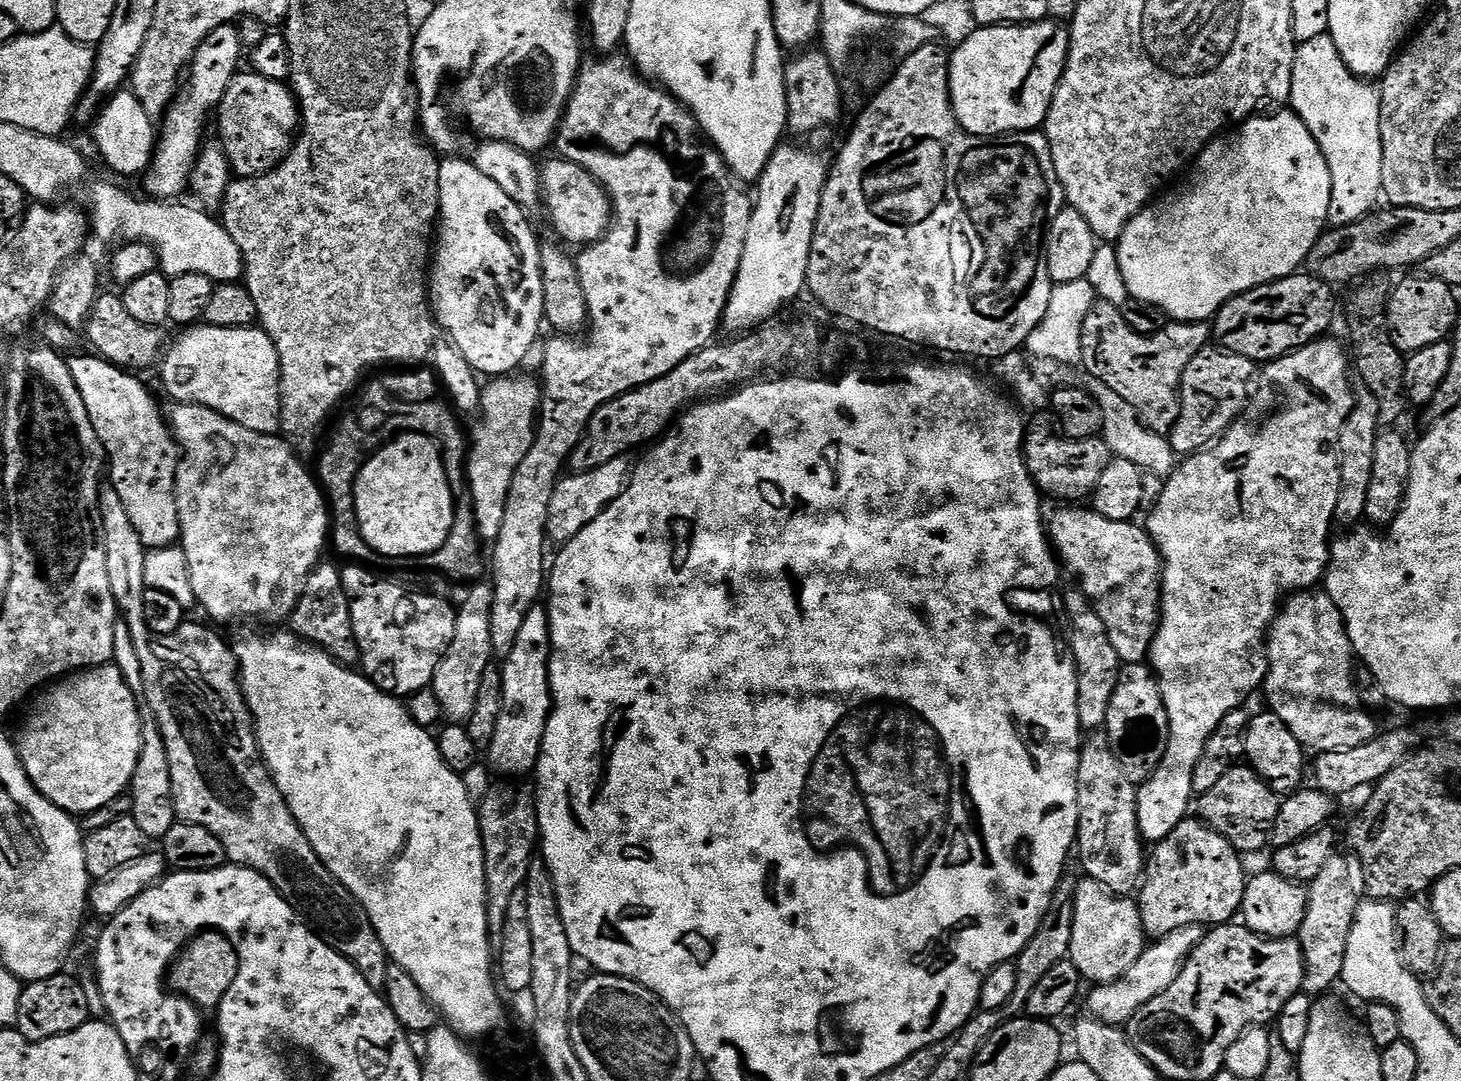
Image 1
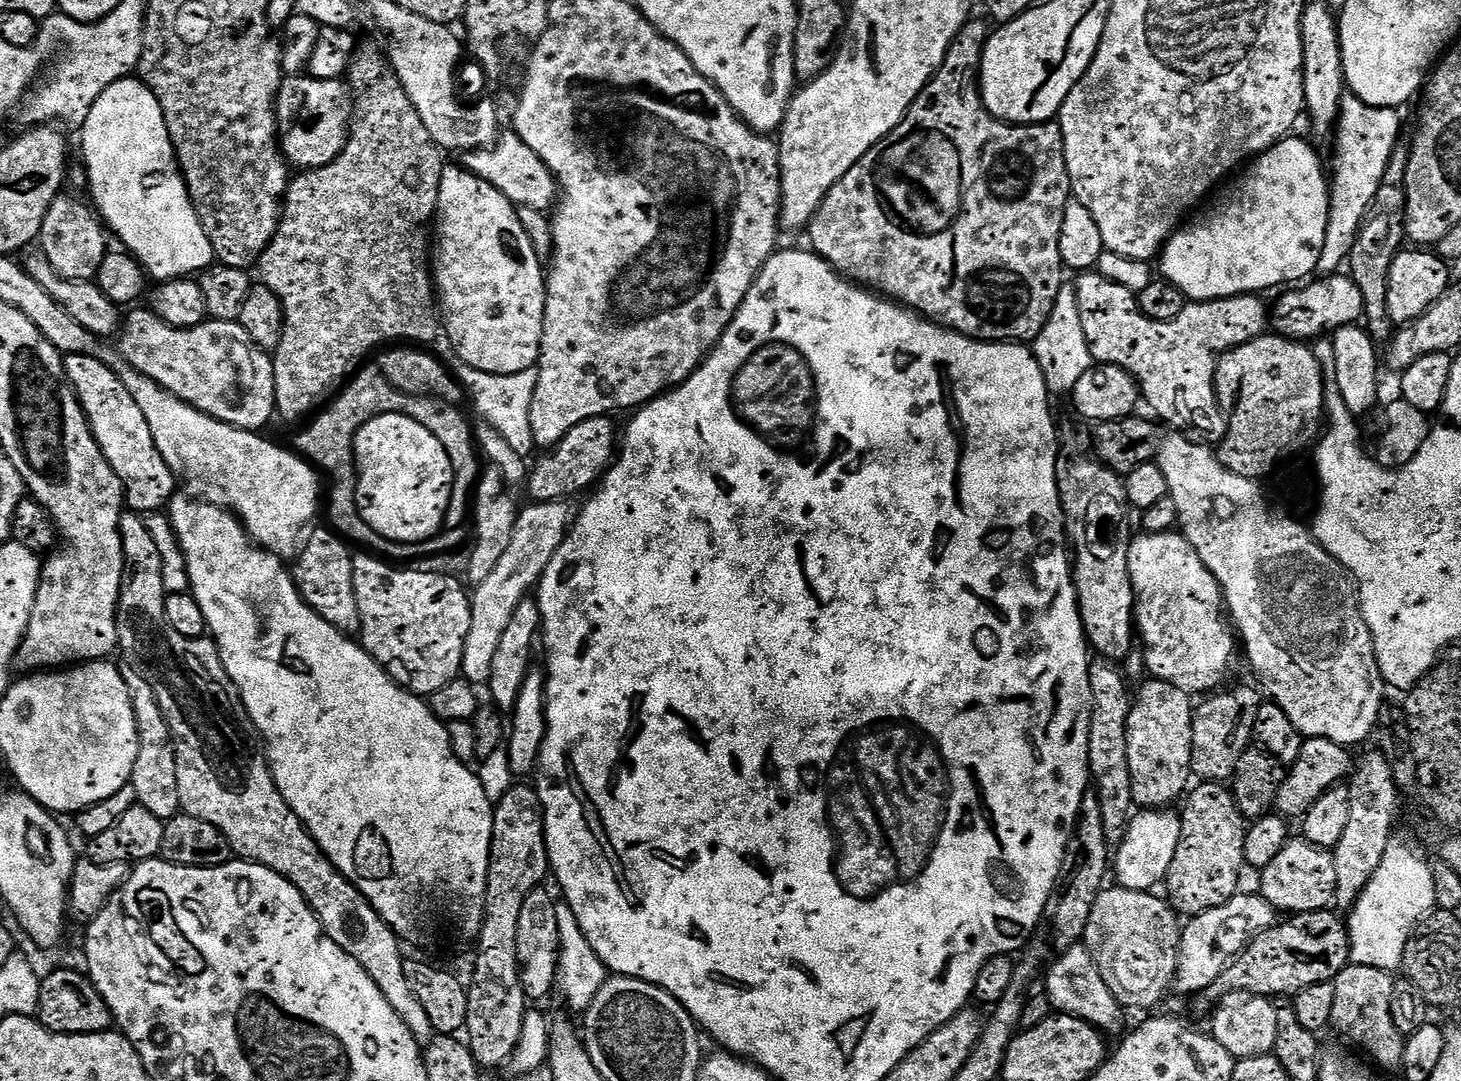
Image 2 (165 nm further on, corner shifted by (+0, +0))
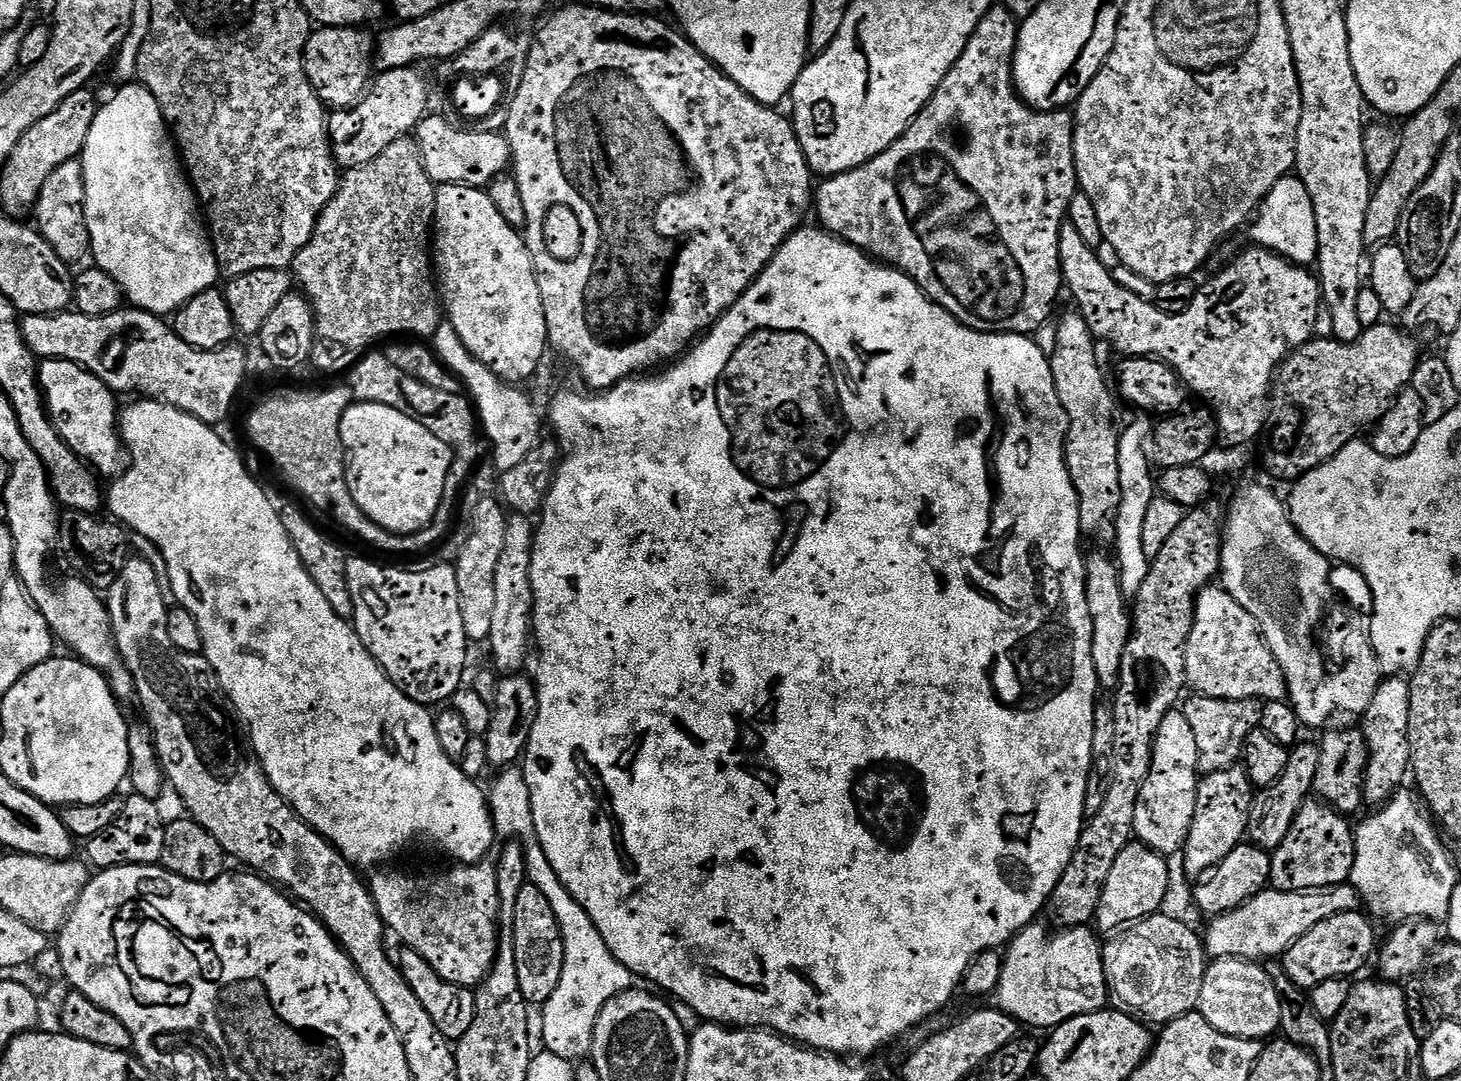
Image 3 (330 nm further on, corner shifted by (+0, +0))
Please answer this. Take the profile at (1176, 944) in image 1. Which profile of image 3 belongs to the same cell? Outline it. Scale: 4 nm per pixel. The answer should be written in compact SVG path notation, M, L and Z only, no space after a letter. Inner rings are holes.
M1348 882L1310 892L1280 892L1269 886L1242 906L1215 917L1202 939L1209 957L1268 962L1283 957L1291 944L1298 942L1302 934L1314 930L1318 922L1326 922L1326 918L1334 918L1334 914L1355 912L1361 904L1360 893Z

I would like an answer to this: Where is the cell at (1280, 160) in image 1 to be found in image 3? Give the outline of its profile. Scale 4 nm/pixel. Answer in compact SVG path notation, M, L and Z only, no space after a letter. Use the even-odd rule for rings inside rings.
M1295 174L1284 176L1256 209L1251 221L1253 245L1269 248L1280 256L1301 266L1312 266L1318 254L1318 222L1314 222L1314 202L1310 202L1310 190Z

